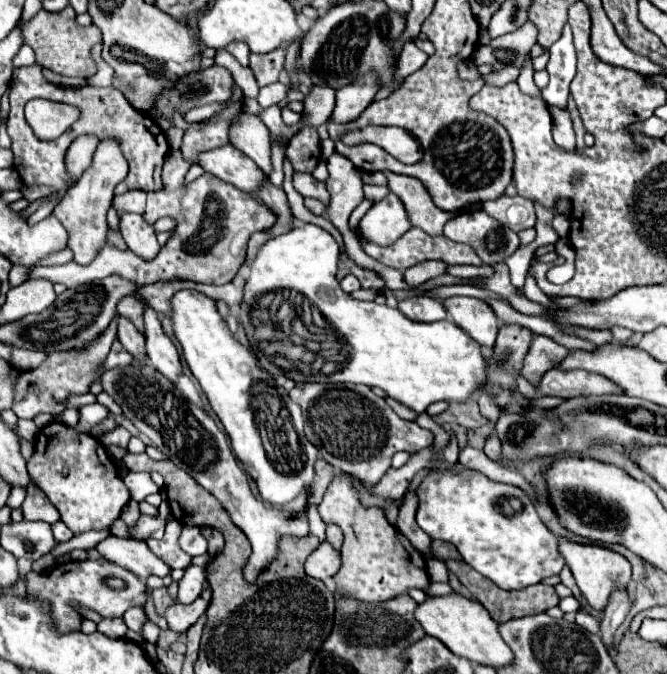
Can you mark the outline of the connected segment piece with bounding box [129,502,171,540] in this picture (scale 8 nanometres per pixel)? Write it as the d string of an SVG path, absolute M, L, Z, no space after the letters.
M163 502L163 504L159 506L159 514L157 514L157 516L145 516L145 514L141 514L137 526L135 526L133 530L129 530L131 536L137 538L137 540L145 540L145 538L163 538L165 520L167 520L169 514L171 514L171 510L169 510L167 502Z

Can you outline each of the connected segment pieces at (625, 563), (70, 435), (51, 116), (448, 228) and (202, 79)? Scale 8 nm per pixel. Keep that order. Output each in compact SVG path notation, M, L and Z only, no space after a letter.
M557 538L557 540L559 540L559 552L565 558L567 566L571 568L581 594L587 598L587 602L595 610L603 610L607 606L609 592L613 588L621 588L621 586L629 584L631 564L625 556L621 556L609 548L603 548L599 544L581 544L581 542L573 542L569 538Z
M53 422L39 432L27 470L75 536L89 530L109 530L119 518L121 508L129 502L129 490L107 448L93 436L77 436L71 426L61 422Z
M30 100L25 106L25 118L39 140L55 140L81 116L73 104L36 103Z
M463 212L445 224L443 234L453 242L473 246L483 264L505 262L517 248L519 238L513 230L501 226L485 212Z
M211 66L197 72L189 72L173 82L171 88L165 88L165 100L181 114L189 112L191 108L225 102L233 88L231 72L223 66Z

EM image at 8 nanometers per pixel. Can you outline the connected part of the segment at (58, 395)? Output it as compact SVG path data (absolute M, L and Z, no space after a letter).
M115 314L113 320L109 322L109 326L87 346L71 348L71 350L63 350L63 352L51 352L43 366L33 368L29 372L27 370L21 372L19 380L17 380L15 402L13 402L11 410L19 418L33 418L39 412L49 412L55 416L65 410L63 402L65 402L67 394L89 392L89 384L97 378L97 374L95 374L97 366L107 358L111 344L117 340L117 324L119 324L119 314Z

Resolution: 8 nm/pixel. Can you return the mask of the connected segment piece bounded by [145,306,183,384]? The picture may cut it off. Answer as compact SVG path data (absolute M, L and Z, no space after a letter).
M145 306L145 340L147 340L147 354L155 370L159 370L173 384L177 384L177 378L183 374L179 352L175 344L169 340L169 336L163 332L159 316L147 306Z

